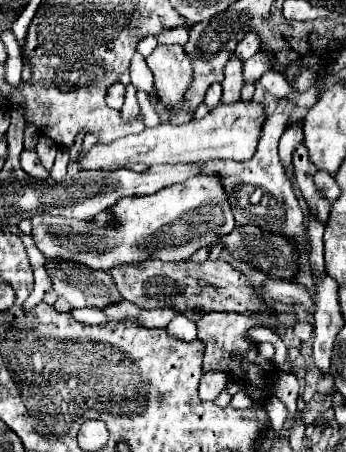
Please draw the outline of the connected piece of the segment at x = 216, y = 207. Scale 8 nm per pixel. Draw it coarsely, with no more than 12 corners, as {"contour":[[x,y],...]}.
{"contour":[[220,176],[122,198],[118,230],[34,216],[50,258],[186,260],[234,230]]}

